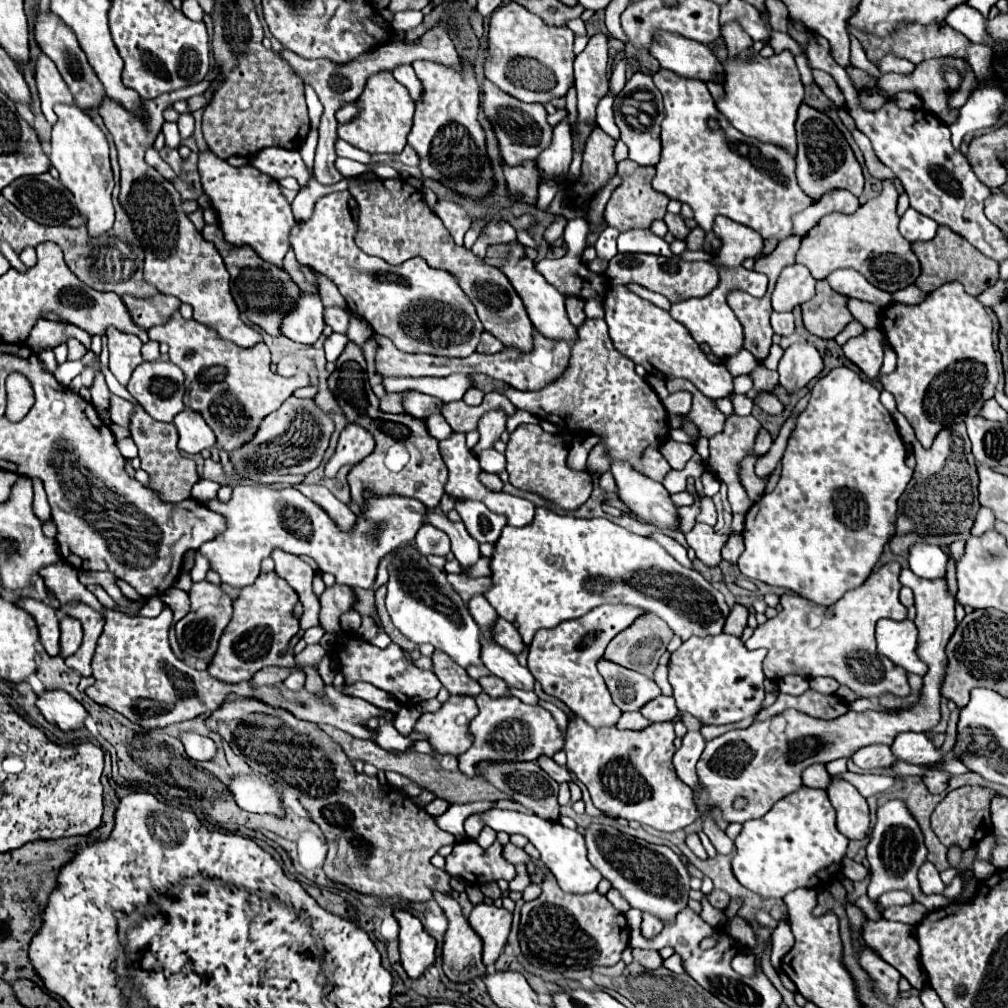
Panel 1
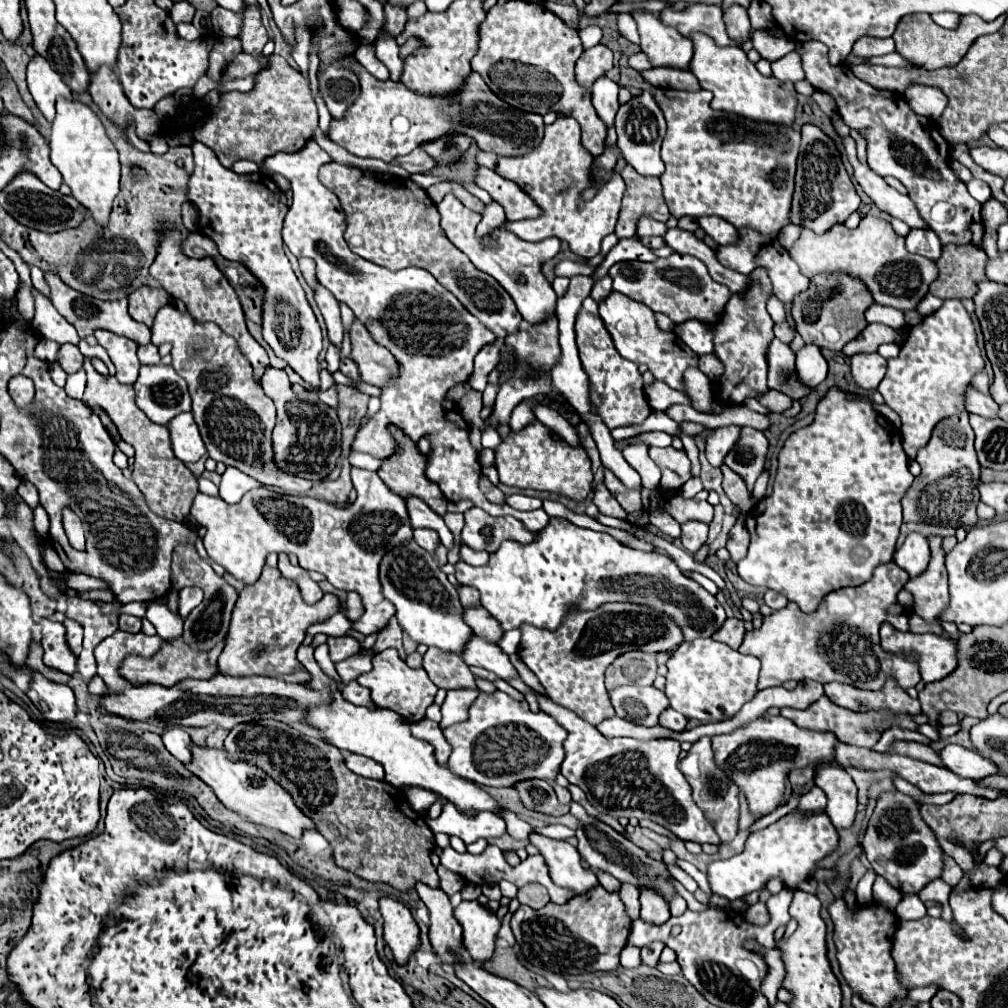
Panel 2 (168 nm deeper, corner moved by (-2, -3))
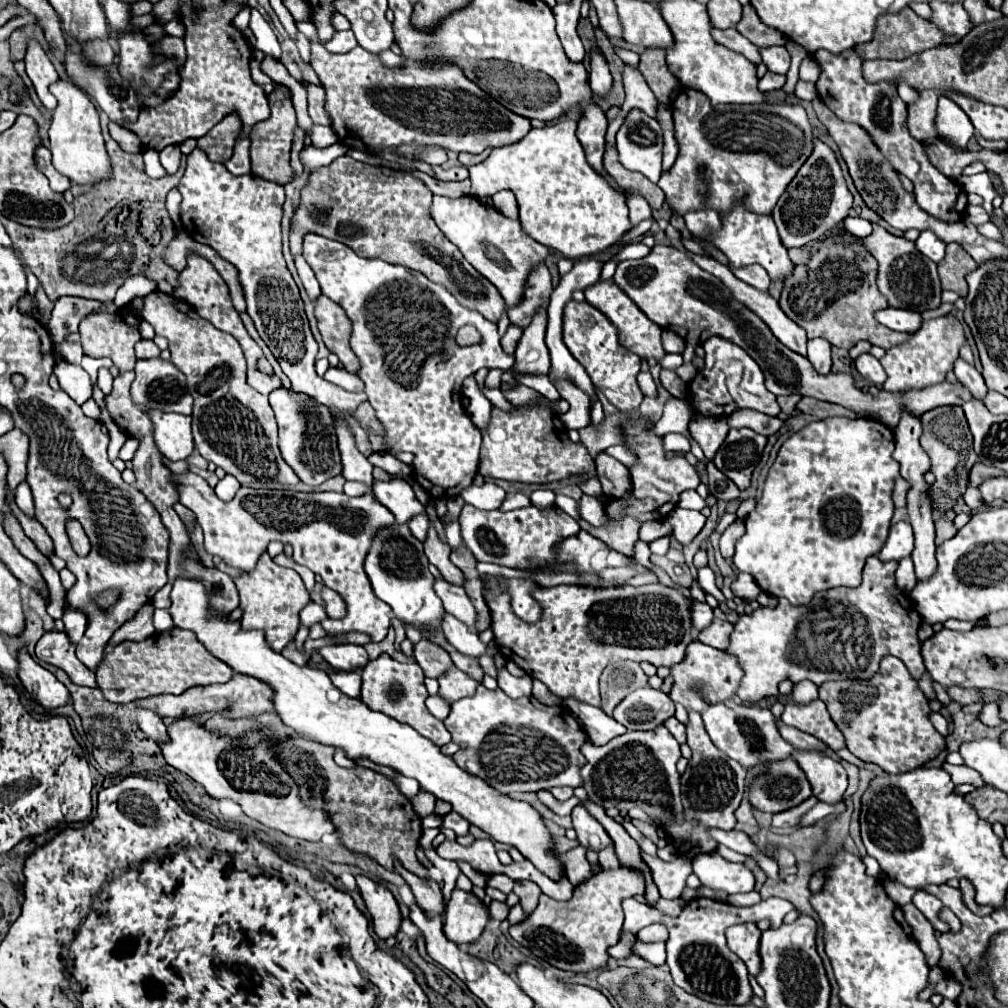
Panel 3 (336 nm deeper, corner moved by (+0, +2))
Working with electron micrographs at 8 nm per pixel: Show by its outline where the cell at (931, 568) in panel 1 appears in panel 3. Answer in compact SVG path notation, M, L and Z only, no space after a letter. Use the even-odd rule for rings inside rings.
M898 522L890 528L890 534L888 534L888 540L884 544L884 548L880 550L878 558L882 562L888 562L888 560L896 560L900 562L902 558L910 558L914 550L914 532L912 532L912 526L908 522Z

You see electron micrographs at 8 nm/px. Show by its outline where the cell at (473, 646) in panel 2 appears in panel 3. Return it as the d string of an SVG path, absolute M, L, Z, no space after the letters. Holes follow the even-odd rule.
M446 614L446 618L442 620L442 630L446 640L462 654L470 656L470 658L480 658L486 654L486 644L480 642L476 632L470 632L466 624L458 622L458 618Z

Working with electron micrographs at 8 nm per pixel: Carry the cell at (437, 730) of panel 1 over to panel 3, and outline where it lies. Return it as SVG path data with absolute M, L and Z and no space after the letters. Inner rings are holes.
M452 668L452 670L446 672L444 676L440 676L438 682L440 682L440 692L438 692L438 694L440 694L448 704L452 704L452 702L456 702L456 700L460 700L460 698L464 698L464 696L474 694L474 690L476 690L476 686L478 686L476 680L472 680L468 674L464 674L464 672L458 670L458 668Z

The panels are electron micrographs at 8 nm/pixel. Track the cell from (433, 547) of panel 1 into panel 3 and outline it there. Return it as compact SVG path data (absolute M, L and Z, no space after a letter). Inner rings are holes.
M420 514L420 516L416 516L414 520L410 520L408 526L410 526L412 534L414 534L418 540L422 540L422 542L426 540L426 532L428 532L428 526L430 526L426 514Z

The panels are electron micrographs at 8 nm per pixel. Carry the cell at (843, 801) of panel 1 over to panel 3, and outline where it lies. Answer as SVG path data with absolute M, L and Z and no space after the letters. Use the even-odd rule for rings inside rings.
M796 750L792 756L806 772L808 782L812 786L812 794L818 800L826 804L838 804L842 800L848 788L848 780L846 780L846 770L838 760L826 754L802 752L802 750Z

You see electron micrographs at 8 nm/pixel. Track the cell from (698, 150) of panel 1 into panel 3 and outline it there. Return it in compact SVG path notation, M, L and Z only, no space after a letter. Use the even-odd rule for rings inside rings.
M684 88L676 100L672 102L672 114L676 124L676 140L678 140L678 156L670 170L664 170L658 186L666 194L666 202L670 204L672 212L686 214L698 208L712 208L720 216L726 216L736 204L746 206L758 214L772 214L778 198L796 176L798 168L810 156L814 136L812 126L806 118L806 110L790 104L750 104L750 106L736 106L736 104L718 104L712 106L706 94Z

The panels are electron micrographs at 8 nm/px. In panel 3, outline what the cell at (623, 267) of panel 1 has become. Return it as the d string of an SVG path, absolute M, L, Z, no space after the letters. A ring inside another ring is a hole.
M654 246L652 252L640 260L624 260L618 262L616 274L612 278L632 300L634 304L658 326L672 330L680 334L686 340L684 350L684 364L692 362L694 348L700 346L710 336L722 336L740 348L744 348L762 368L766 378L766 388L780 394L800 394L810 396L816 400L826 400L840 404L854 412L868 412L876 414L880 422L886 426L896 426L900 420L902 408L906 408L912 414L924 414L932 408L946 406L946 404L958 404L962 406L972 396L962 384L948 384L942 382L938 386L928 386L922 390L908 390L902 394L890 394L880 390L880 394L864 394L854 386L854 378L850 374L826 374L820 376L808 362L806 356L794 354L790 348L786 348L772 332L770 328L744 304L732 298L728 288L714 278L712 274L704 272L700 266L696 266L684 252L674 250L674 246Z

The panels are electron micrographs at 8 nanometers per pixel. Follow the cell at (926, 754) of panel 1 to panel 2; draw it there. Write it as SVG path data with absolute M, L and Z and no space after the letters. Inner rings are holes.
M946 745L938 755L942 757L944 765L960 777L984 779L990 775L1002 775L996 763L992 763L990 759L986 759L978 751L966 749L962 745Z

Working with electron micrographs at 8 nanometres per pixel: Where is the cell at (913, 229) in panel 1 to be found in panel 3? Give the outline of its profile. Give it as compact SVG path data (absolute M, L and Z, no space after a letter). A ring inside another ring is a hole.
M928 230L920 232L920 236L918 236L918 240L916 240L914 244L916 244L916 248L918 248L924 256L928 256L928 258L934 260L934 262L940 262L940 260L944 258L946 244L944 244L940 238L936 238L932 232L928 232Z

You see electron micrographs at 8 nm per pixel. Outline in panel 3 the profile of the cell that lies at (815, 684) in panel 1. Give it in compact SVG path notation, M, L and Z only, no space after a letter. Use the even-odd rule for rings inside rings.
M886 656L880 662L880 670L870 680L844 680L844 682L826 682L820 686L820 700L828 706L832 720L838 724L846 738L848 750L860 760L874 762L890 774L902 774L922 766L926 760L934 758L940 750L944 750L944 738L934 730L928 720L930 706L924 692L918 688L918 682L910 676L908 668L902 660L894 656Z

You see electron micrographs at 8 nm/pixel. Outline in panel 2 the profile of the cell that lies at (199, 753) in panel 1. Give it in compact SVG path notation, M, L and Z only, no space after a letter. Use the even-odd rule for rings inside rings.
M172 727L172 729L164 729L164 733L160 735L164 747L180 761L180 763L188 763L190 755L188 755L188 743L192 743L192 739L188 737L188 733L180 727Z

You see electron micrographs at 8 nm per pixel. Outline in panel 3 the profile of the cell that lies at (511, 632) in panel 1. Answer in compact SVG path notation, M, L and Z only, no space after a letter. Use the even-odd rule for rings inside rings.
M436 580L434 584L436 594L440 596L440 600L444 602L444 608L448 614L456 616L460 622L464 622L470 630L476 632L476 622L478 622L478 612L472 604L472 600L468 598L466 590L462 586L454 586L446 580Z

